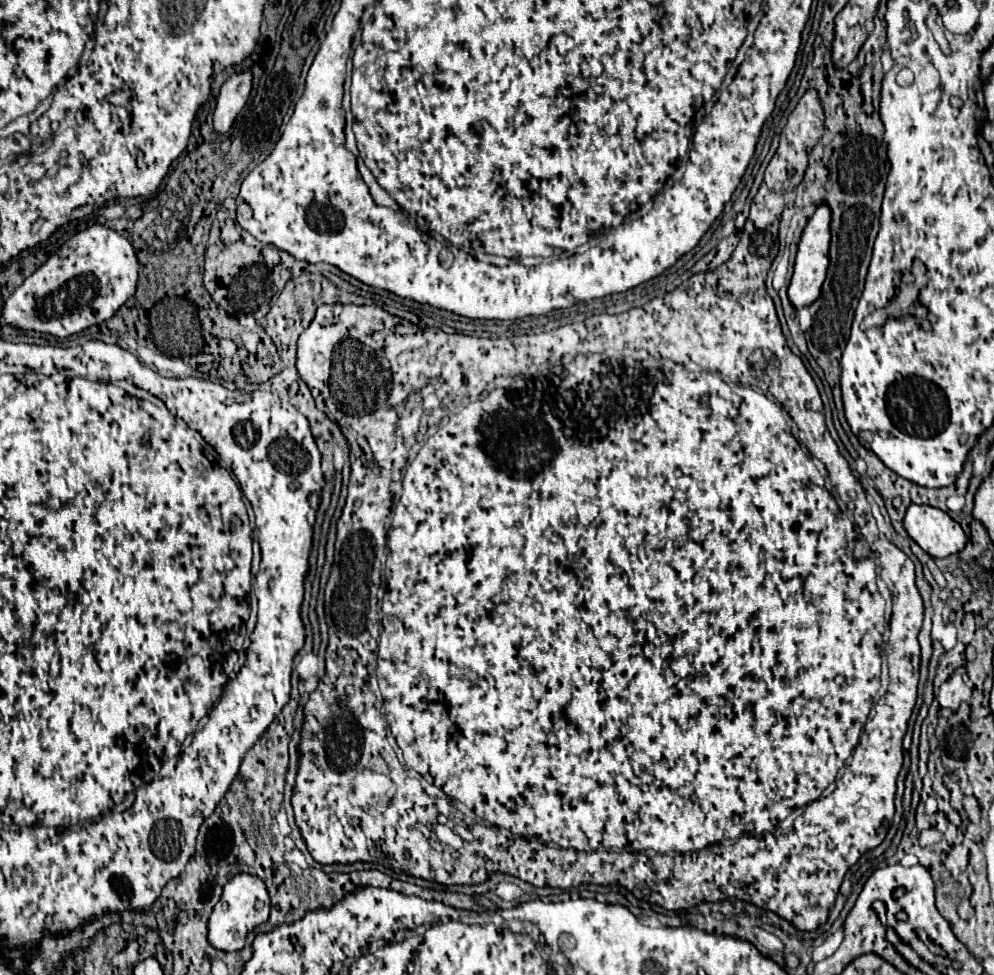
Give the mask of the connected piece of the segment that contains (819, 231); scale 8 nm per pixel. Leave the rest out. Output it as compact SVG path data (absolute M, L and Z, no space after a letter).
M819 204L811 220L807 222L801 240L799 240L799 250L797 250L797 260L795 260L795 272L789 284L789 300L793 302L795 308L809 306L815 302L821 294L821 284L827 276L829 268L829 224L831 224L831 212L827 204Z

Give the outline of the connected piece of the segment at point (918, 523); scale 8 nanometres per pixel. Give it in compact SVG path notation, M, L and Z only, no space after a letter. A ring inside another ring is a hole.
M911 504L903 526L907 534L933 558L947 558L965 548L963 528L939 508Z

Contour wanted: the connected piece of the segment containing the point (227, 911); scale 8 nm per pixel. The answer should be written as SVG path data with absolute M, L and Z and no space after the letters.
M237 874L225 884L221 900L209 918L209 944L221 952L239 952L243 950L249 932L267 920L269 894L263 880L251 874Z

